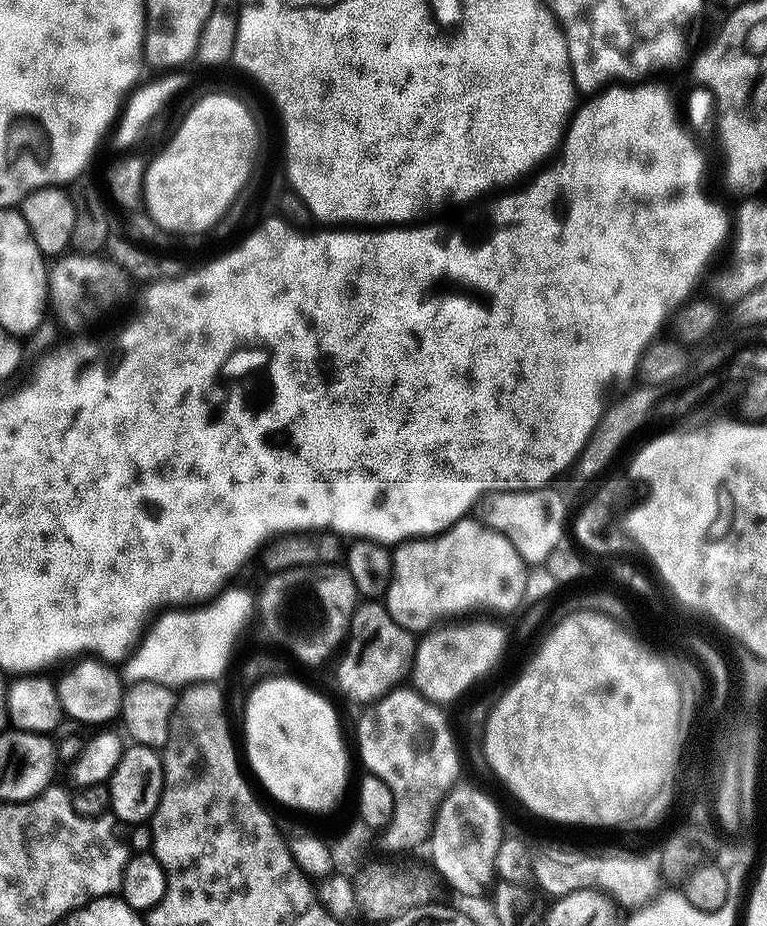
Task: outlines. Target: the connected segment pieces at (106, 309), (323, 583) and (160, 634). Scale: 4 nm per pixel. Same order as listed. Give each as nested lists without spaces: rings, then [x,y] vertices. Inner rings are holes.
[[[64,254],[51,261],[48,269],[48,298],[51,311],[56,311],[55,323],[65,332],[80,332],[99,320],[104,320],[115,308],[120,308],[132,292],[133,277],[123,264],[104,254]]]
[[[320,564],[316,568],[288,568],[284,572],[273,572],[267,578],[269,580],[265,582],[260,596],[258,592],[258,612],[284,639],[285,646],[304,664],[324,664],[332,655],[335,657],[351,629],[352,615],[358,603],[354,578],[350,578],[348,569],[335,564]]]
[[[225,587],[211,600],[195,606],[176,606],[164,610],[149,623],[141,641],[136,645],[131,656],[122,664],[122,676],[129,685],[142,682],[165,684],[170,689],[180,690],[189,684],[216,682],[228,668],[232,660],[232,651],[236,648],[236,639],[240,631],[248,624],[252,612],[254,616],[254,596],[244,588]]]

